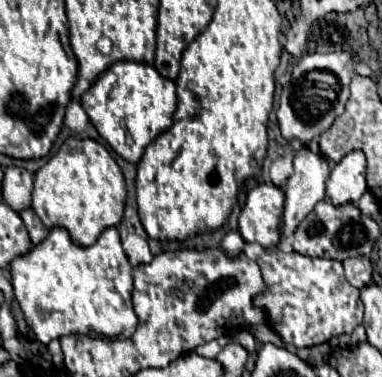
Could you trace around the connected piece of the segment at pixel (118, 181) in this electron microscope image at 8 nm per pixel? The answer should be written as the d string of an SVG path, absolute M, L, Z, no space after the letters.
M67 138L59 152L35 174L31 208L47 230L65 228L77 246L91 246L105 228L119 226L127 188L113 156L95 140Z

